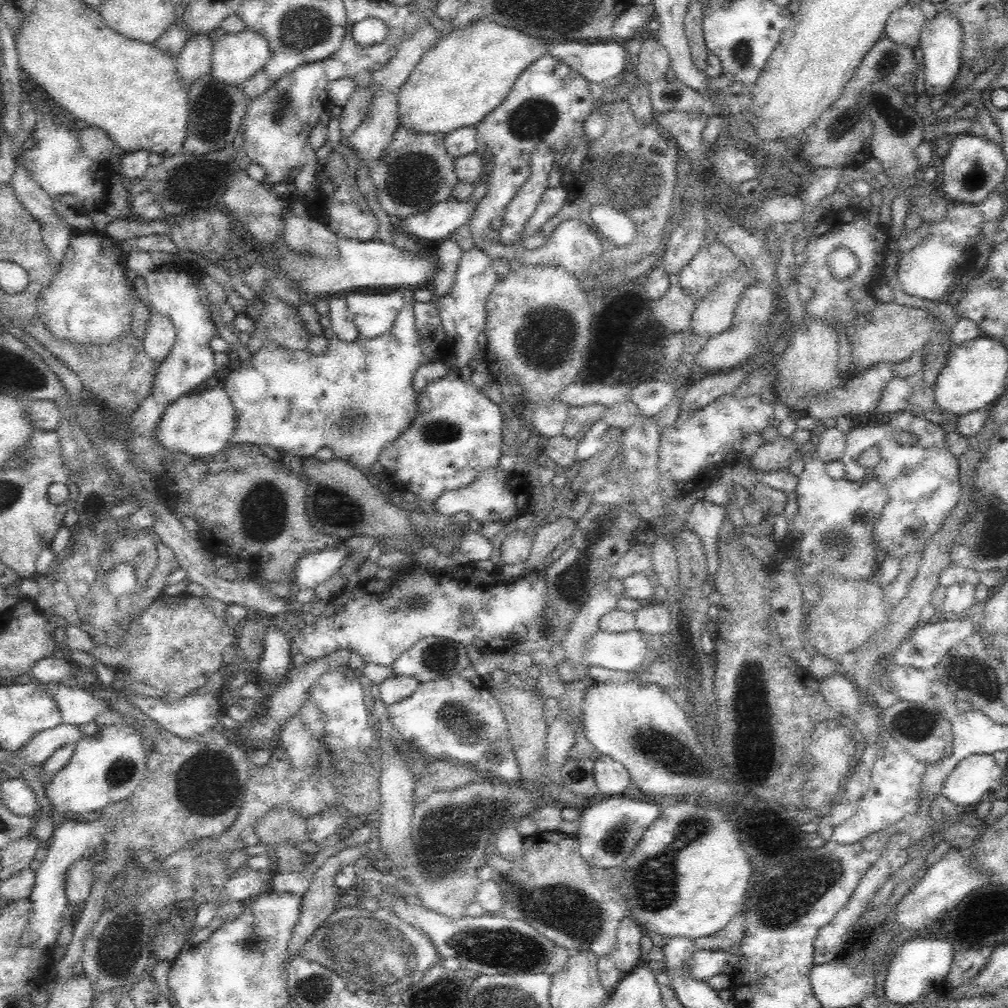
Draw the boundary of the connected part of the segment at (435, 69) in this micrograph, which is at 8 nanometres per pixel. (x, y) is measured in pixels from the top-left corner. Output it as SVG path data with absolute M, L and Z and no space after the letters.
M470 22L446 36L441 36L428 49L398 89L398 118L402 128L418 134L448 134L453 130L476 126L490 111L506 98L523 70L538 57L547 54L546 44L520 30L500 26L496 22Z

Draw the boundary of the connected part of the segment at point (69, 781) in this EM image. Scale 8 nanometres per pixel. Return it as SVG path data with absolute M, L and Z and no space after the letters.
M118 722L101 726L95 736L82 737L75 745L72 759L46 784L46 797L52 804L53 812L64 818L81 819L93 811L102 811L108 804L121 804L133 794L146 776L147 758L142 748L141 736L135 732L135 726L128 726L134 722Z

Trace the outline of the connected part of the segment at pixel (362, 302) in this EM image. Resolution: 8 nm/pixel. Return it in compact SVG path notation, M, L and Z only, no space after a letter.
M388 290L380 294L344 295L350 317L358 328L359 335L376 338L386 334L404 306L407 294L402 290Z

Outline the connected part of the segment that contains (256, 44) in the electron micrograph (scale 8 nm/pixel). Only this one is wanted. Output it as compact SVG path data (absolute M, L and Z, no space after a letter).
M248 29L226 33L213 44L210 73L216 80L240 88L270 57L268 41L261 34Z

